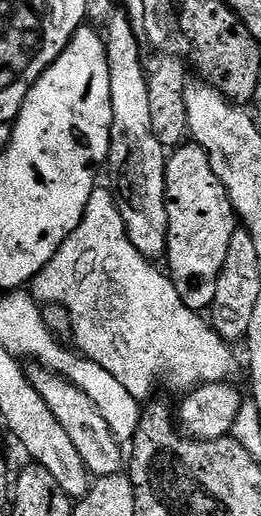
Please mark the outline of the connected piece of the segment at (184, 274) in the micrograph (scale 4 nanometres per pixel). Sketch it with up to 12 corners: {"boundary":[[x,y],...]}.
{"boundary":[[200,145],[167,159],[166,272],[202,314],[237,228]]}

